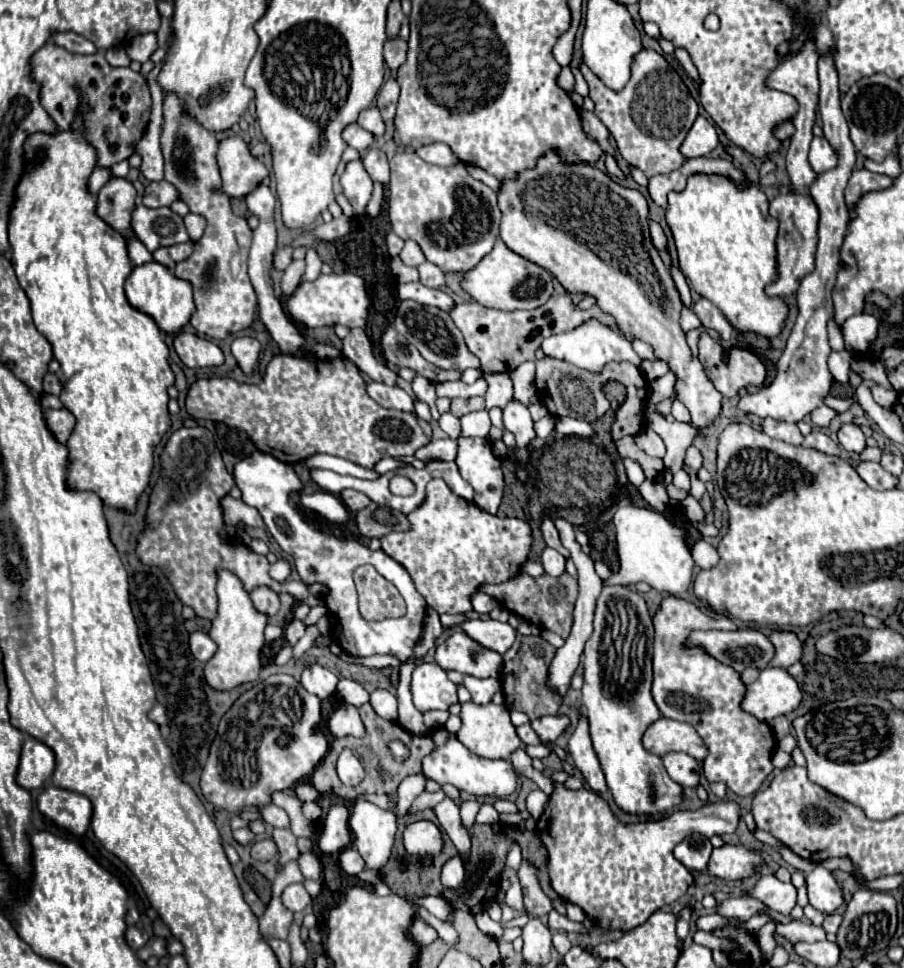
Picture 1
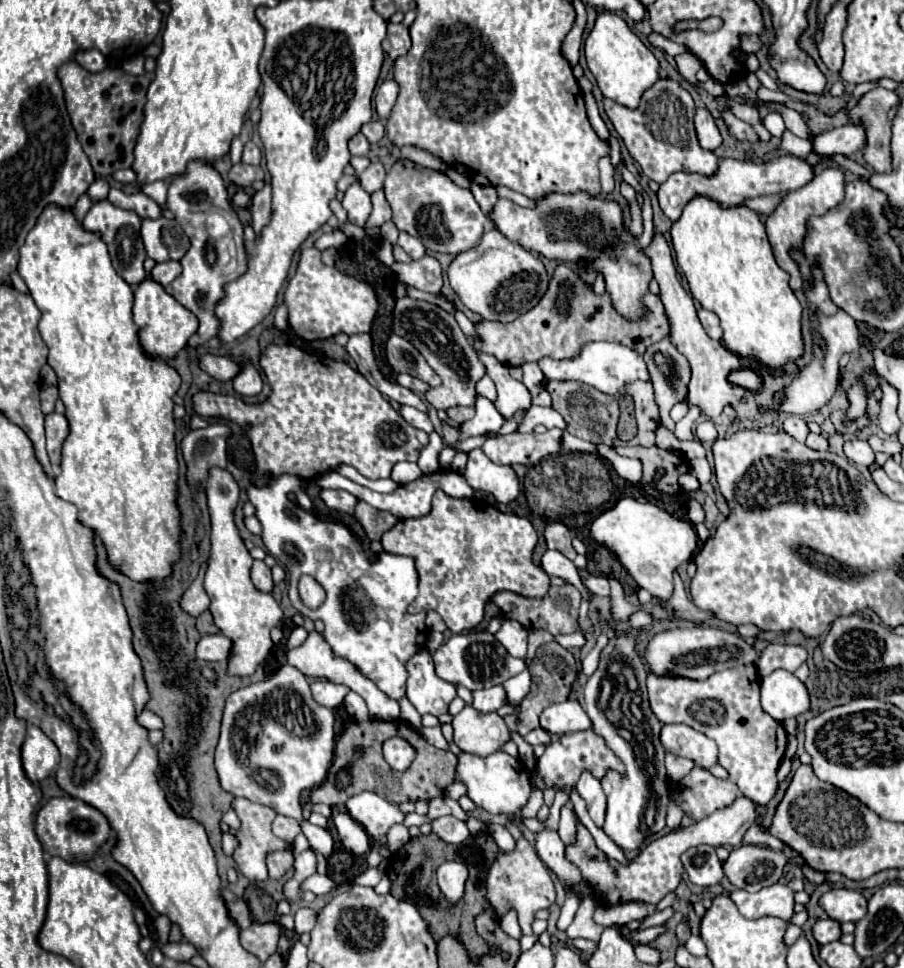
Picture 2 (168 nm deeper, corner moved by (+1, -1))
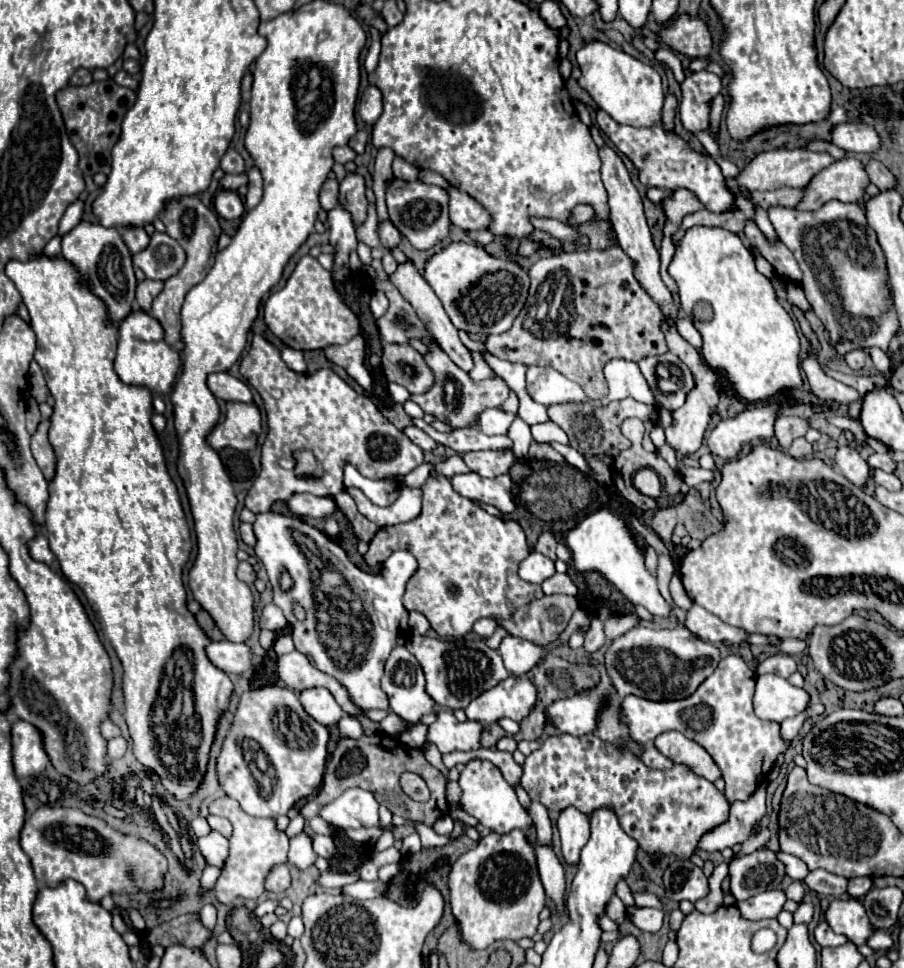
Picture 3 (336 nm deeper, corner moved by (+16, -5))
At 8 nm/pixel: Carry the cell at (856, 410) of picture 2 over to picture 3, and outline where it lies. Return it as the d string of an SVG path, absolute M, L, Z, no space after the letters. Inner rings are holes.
M854 350L854 352L850 352L850 354L846 356L846 362L848 362L848 366L850 366L852 370L860 370L860 368L864 366L864 362L866 362L866 356L868 356L866 350Z

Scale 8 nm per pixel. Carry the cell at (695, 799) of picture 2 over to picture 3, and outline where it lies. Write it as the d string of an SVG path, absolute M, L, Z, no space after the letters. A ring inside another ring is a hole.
M596 734L550 736L536 752L526 758L522 768L524 774L520 782L532 800L556 812L574 806L586 816L592 816L596 808L612 808L616 816L620 816L620 826L624 832L628 832L638 842L638 846L654 858L674 856L678 860L688 860L698 850L700 836L704 836L704 832L712 832L712 828L728 820L730 802L726 800L724 792L716 790L716 786L706 778L696 776L688 766L674 764L670 770L652 770L644 766L638 756L632 756L632 752L622 750L618 744L608 744Z

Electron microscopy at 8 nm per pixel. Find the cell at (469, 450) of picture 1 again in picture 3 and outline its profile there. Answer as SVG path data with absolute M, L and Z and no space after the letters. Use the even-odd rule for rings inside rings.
M474 472L458 474L452 478L452 486L460 496L492 504L504 514L510 514L516 508L512 498L512 478L508 474L496 478L482 478Z

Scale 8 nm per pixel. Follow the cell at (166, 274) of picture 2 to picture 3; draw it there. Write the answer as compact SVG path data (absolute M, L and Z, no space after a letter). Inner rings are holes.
M144 280L138 284L136 302L142 312L150 312L152 300L162 292L162 288L164 288L164 282L158 282L158 280Z

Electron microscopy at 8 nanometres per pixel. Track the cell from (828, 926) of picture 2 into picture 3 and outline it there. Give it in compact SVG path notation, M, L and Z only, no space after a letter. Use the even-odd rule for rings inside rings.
M820 922L818 928L814 930L814 938L820 946L840 946L840 944L846 944L848 938L846 936L840 936L840 934L834 934L832 928L828 926L828 922Z

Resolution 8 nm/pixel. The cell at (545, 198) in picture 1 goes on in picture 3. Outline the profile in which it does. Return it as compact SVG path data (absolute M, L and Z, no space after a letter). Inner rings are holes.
M458 188L446 190L450 196L450 222L462 230L486 230L490 214L472 196Z

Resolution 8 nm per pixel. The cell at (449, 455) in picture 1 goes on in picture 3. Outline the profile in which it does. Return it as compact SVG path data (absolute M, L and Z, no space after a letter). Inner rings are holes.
M496 408L484 410L480 414L478 426L486 434L506 434L510 424L514 422L514 418L516 418L516 414L512 414L512 412L504 412L504 410L496 410Z

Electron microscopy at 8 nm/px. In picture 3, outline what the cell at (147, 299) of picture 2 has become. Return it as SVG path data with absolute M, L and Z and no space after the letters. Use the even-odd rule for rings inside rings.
M134 310L118 328L118 354L114 360L114 370L124 384L144 386L158 394L170 394L172 382L180 368L180 354L164 342L162 326L146 312Z

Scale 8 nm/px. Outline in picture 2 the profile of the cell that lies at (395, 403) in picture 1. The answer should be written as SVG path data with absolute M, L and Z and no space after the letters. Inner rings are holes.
M401 404L401 406L397 408L397 412L399 412L411 426L415 426L415 428L419 428L419 430L425 430L425 432L431 432L431 430L433 430L433 426L431 426L431 422L429 422L429 416L427 416L425 412L421 412L421 410Z

